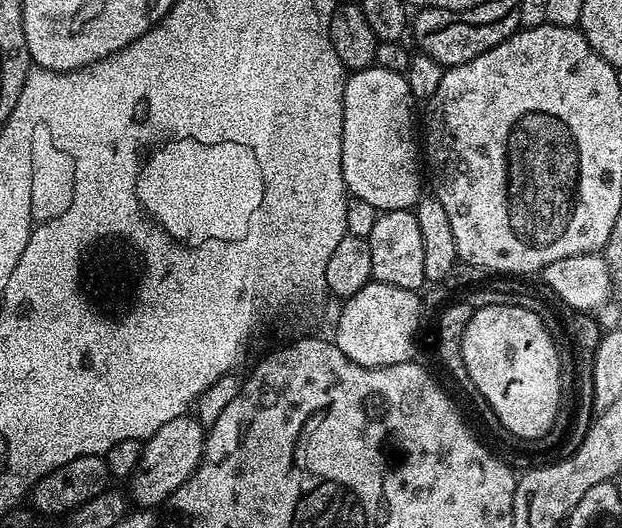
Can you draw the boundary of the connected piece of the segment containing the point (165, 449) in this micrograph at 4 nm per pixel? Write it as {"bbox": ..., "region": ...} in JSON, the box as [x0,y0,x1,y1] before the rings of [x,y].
{"bbox":[131,413,207,508],"region":[[[186,413],[175,421],[167,421],[167,425],[163,425],[163,429],[156,431],[142,446],[141,460],[131,476],[134,495],[132,498],[137,498],[142,503],[142,508],[160,508],[169,500],[171,493],[175,493],[175,489],[179,489],[196,473],[198,465],[201,464],[205,455],[207,431],[204,426],[201,428],[199,420],[192,419],[191,416],[192,414]]]}

